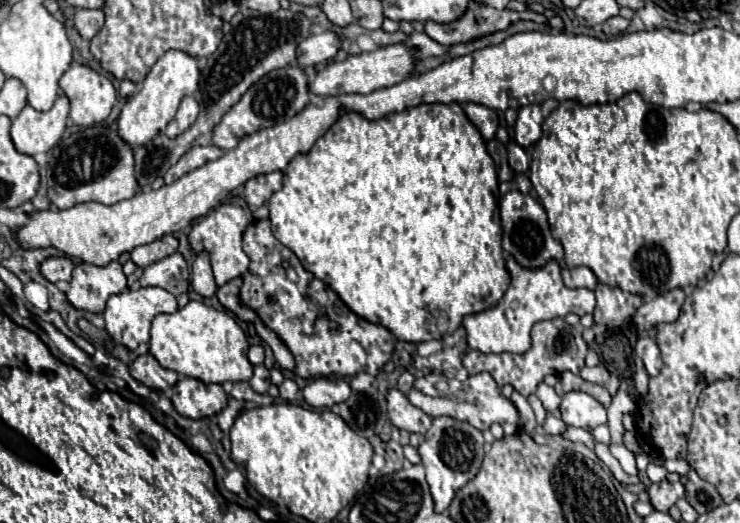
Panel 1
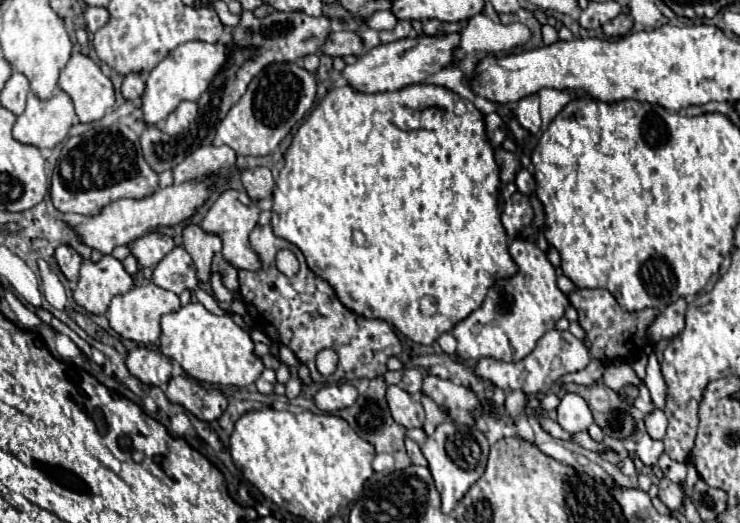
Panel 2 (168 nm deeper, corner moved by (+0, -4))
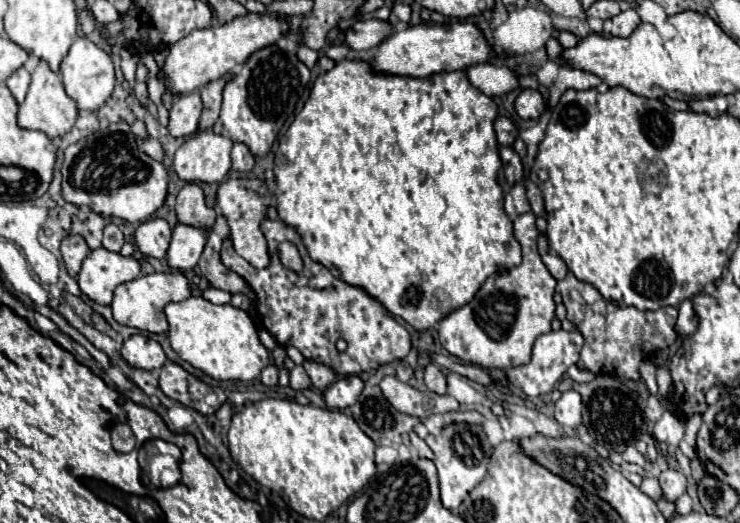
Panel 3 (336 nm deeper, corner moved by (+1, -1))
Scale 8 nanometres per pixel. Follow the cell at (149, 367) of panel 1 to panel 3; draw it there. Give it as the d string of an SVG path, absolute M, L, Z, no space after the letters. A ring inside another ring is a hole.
M141 333L131 335L129 339L125 339L123 347L121 347L121 357L139 369L161 369L163 363L167 361L161 345Z

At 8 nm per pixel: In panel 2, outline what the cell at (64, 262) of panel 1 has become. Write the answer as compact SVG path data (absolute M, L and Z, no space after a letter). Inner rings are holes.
M60 246L54 252L54 258L56 258L62 274L66 276L66 280L76 282L78 280L78 270L80 270L80 264L82 264L82 258L72 248L68 248L68 246Z

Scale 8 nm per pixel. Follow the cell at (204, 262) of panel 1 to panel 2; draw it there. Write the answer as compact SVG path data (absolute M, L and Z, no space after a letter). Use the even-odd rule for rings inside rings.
M186 226L184 228L184 248L192 256L198 280L200 282L210 282L212 258L222 248L220 238L212 236L212 234L206 234L200 226Z

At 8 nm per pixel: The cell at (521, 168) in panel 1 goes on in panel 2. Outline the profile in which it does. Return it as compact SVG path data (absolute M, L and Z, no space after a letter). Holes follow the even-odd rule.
M522 168L518 174L516 174L516 186L518 186L518 190L524 194L524 196L528 196L528 194L532 194L534 192L534 178L532 178L532 174L526 170L526 168Z

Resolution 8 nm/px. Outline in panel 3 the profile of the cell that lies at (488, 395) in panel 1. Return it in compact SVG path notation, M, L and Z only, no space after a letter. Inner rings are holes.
M429 363L429 365L425 367L425 375L423 375L423 377L425 377L425 385L427 385L429 391L435 391L435 393L439 393L439 395L445 393L447 381L445 381L443 371L441 371L437 365Z

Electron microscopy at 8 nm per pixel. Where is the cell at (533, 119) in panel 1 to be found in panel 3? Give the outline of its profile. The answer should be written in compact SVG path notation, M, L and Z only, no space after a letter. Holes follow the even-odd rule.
M523 89L515 99L515 109L521 119L539 119L545 111L545 101L537 89Z

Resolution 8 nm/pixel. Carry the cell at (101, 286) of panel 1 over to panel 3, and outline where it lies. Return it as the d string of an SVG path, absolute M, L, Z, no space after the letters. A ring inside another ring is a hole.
M95 249L83 261L83 267L77 275L81 291L95 303L109 305L113 301L113 291L125 281L137 279L141 265L135 257L123 257L107 249Z

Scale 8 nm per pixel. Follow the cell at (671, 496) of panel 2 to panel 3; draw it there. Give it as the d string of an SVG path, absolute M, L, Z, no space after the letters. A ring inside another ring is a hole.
M673 467L665 469L665 471L659 475L659 483L661 483L661 487L663 487L663 495L665 495L667 501L677 501L677 499L685 493L685 489L687 489L687 479L685 479L685 475L683 475L681 471L673 469Z

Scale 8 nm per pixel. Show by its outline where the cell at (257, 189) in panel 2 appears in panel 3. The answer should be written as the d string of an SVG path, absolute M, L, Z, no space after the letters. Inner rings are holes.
M233 143L233 151L231 151L231 161L233 161L233 169L239 173L251 171L255 165L255 157L251 155L249 147L245 143Z

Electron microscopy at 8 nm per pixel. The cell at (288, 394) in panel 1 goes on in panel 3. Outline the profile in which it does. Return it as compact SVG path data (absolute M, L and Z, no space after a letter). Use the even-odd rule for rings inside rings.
M295 365L295 369L291 371L291 387L293 389L309 389L311 387L311 379L305 373L303 365Z

